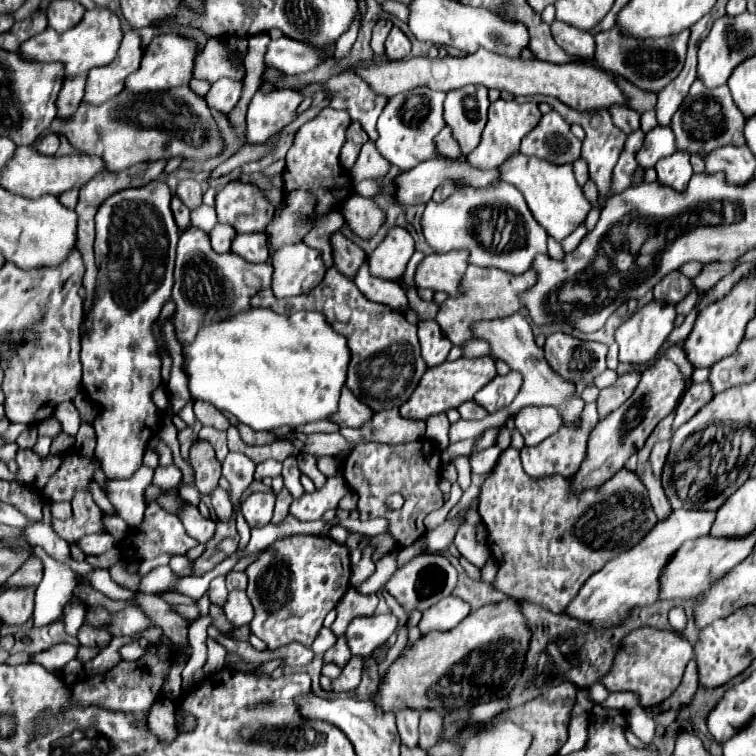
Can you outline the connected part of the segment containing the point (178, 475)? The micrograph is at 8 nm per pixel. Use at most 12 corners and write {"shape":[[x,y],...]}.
{"shape":[[158,466],[152,482],[178,488],[182,472],[176,466]]}

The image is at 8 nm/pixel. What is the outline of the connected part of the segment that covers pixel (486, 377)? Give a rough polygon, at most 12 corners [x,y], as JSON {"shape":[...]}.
{"shape":[[492,356],[428,368],[404,418],[458,408],[496,376]]}

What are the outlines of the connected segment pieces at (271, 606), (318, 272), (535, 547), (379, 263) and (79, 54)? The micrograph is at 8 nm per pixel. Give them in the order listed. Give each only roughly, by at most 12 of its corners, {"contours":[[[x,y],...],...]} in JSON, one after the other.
{"contours":[[[276,540],[246,568],[252,634],[316,640],[348,590],[350,550]],[[306,242],[272,256],[276,298],[304,294],[326,274]],[[510,446],[478,514],[494,586],[554,614],[658,522],[622,468],[572,496]],[[402,226],[368,256],[370,274],[396,280],[416,252]],[[88,10],[68,32],[48,26],[18,52],[88,74],[116,58],[120,18]]]}

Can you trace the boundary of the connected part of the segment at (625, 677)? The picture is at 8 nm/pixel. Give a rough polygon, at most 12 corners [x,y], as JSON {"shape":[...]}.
{"shape":[[640,628],[602,678],[638,692],[642,706],[678,688],[692,646],[676,632]]}

